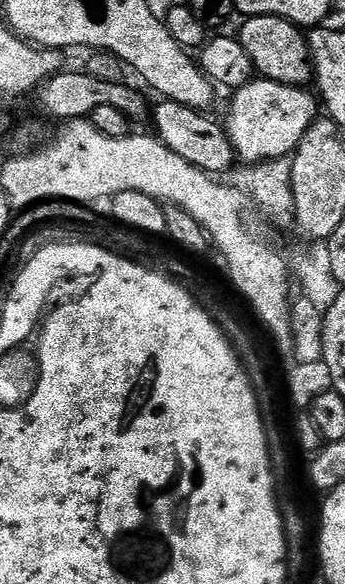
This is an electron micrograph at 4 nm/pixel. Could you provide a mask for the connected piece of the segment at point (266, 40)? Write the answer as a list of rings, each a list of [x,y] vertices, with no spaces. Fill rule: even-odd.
[[[249,16],[239,31],[243,48],[251,56],[253,69],[264,81],[278,82],[284,86],[308,87],[314,81],[313,57],[309,51],[309,40],[306,31],[288,22],[285,18],[275,16]]]

